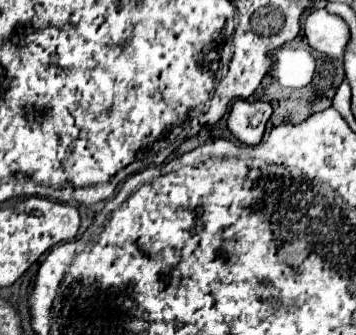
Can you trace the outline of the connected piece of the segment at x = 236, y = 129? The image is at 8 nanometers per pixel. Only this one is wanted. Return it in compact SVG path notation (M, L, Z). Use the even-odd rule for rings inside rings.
M237 100L231 106L227 128L239 142L243 142L247 146L255 146L261 142L269 118L271 118L269 102Z

